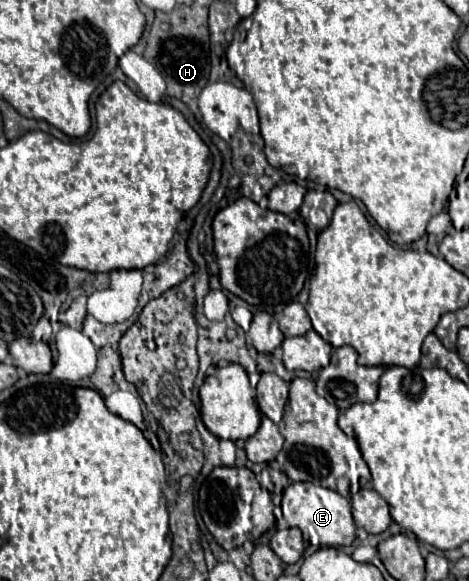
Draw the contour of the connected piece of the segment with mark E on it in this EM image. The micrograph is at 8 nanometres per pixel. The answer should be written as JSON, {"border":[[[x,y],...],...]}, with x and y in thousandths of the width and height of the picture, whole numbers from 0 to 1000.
{"border":[[[620,831],[599,862],[599,878],[616,907],[638,907],[650,924],[663,928],[663,938],[676,941],[740,941],[757,928],[757,897],[748,866],[710,842],[680,838],[667,831]]]}

